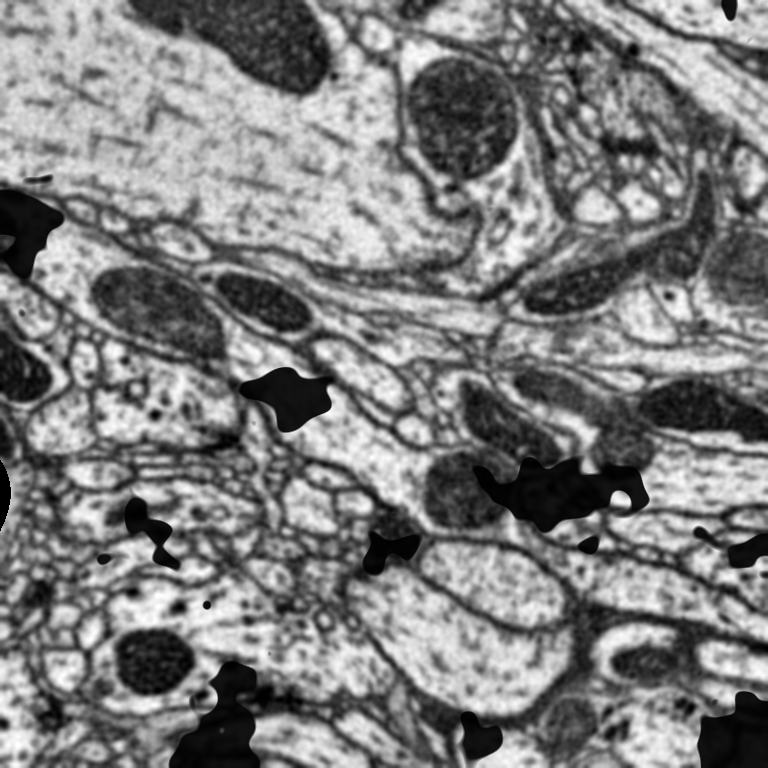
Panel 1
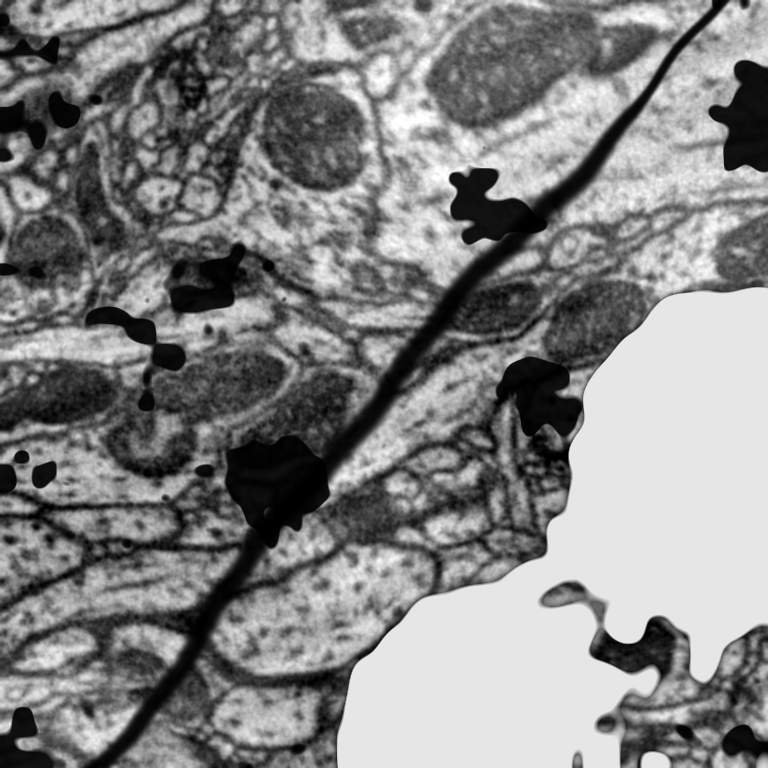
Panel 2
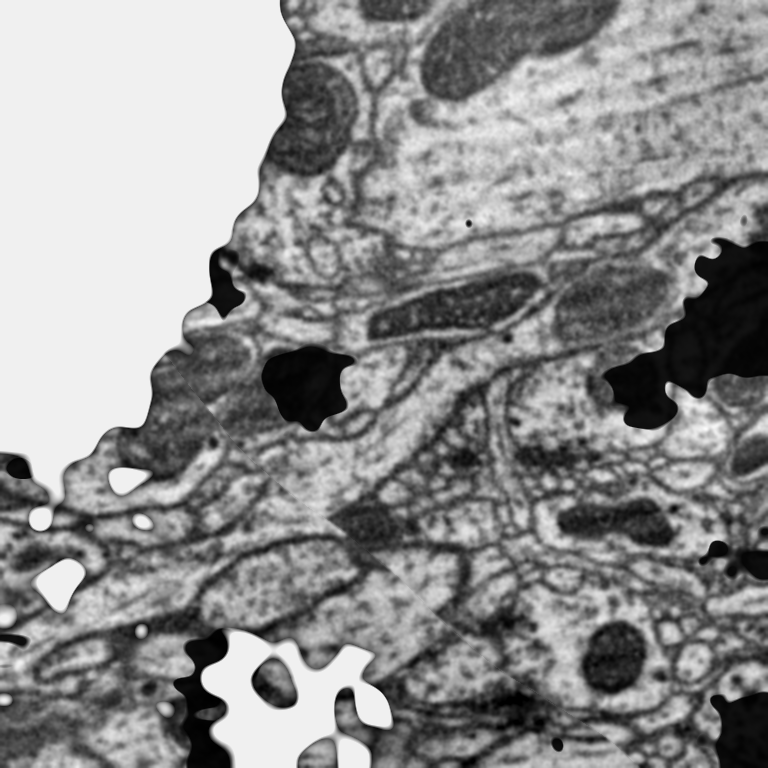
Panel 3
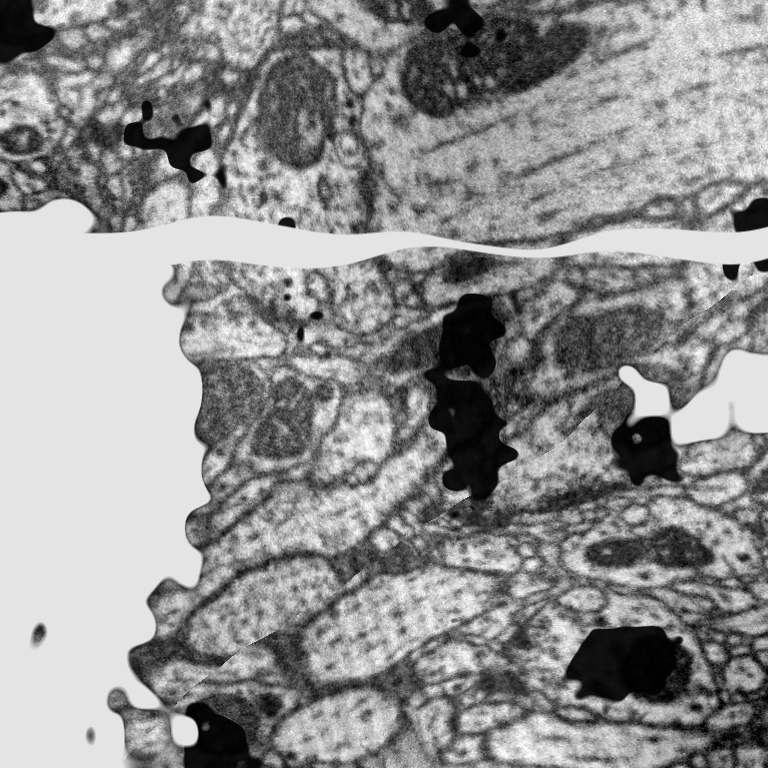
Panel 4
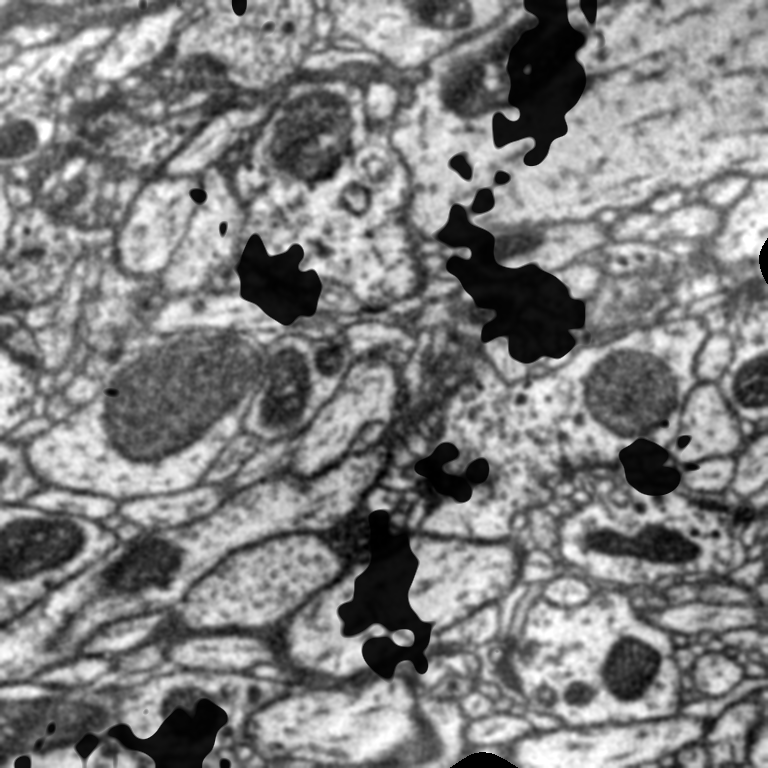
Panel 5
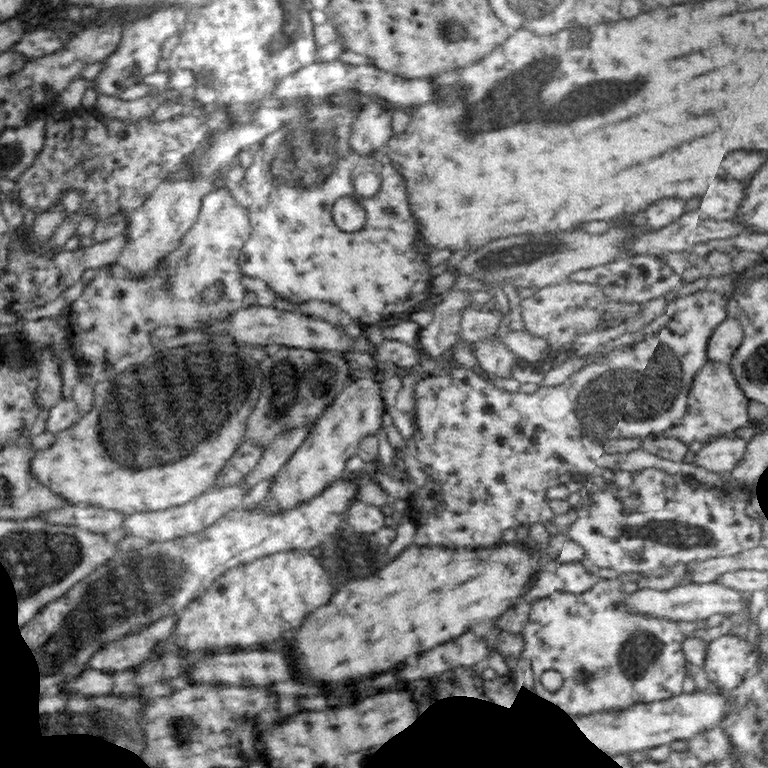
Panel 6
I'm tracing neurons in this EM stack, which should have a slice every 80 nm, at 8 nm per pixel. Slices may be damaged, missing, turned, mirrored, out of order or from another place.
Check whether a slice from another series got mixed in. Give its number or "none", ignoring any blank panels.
none

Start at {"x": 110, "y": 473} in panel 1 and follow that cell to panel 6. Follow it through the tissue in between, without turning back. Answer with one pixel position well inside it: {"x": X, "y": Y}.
{"x": 722, "y": 454}

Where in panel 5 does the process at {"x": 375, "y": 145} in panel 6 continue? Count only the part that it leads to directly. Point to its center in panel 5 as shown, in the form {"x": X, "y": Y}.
{"x": 381, "y": 98}

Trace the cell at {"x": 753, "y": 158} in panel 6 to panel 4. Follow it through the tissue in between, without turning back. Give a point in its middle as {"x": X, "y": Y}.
{"x": 713, "y": 200}

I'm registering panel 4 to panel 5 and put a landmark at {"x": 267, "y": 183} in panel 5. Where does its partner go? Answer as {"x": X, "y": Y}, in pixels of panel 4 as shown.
{"x": 258, "y": 164}

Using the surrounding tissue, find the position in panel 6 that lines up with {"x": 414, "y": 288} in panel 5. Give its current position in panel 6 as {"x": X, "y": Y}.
{"x": 408, "y": 305}

